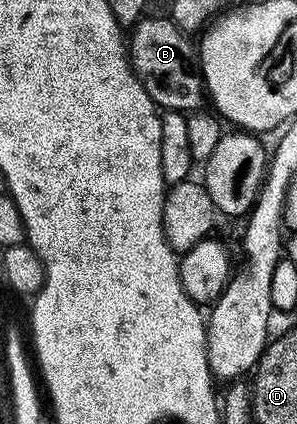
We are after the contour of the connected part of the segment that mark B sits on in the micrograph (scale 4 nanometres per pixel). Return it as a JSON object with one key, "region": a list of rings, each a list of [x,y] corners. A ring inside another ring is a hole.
{"region":[[[144,16],[130,27],[129,57],[131,69],[139,77],[139,83],[149,92],[160,111],[177,110],[195,112],[205,102],[203,68],[199,62],[199,47],[188,31],[182,30],[170,17]]]}

